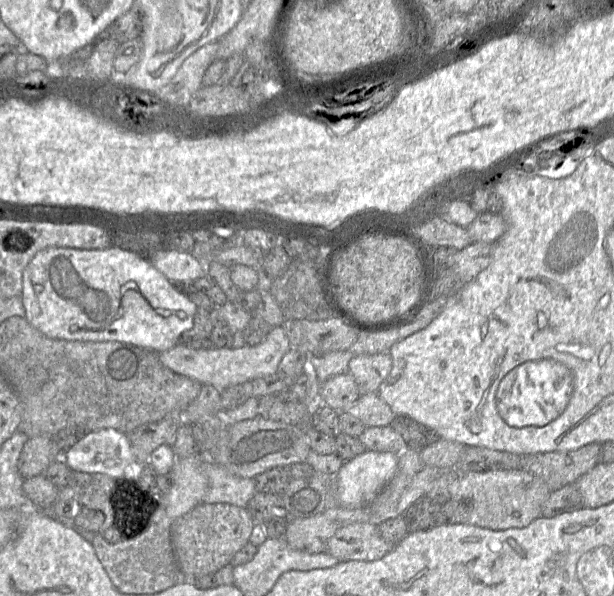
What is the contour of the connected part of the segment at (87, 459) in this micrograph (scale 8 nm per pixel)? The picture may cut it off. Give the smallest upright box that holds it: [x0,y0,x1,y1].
[61,429,136,488]

